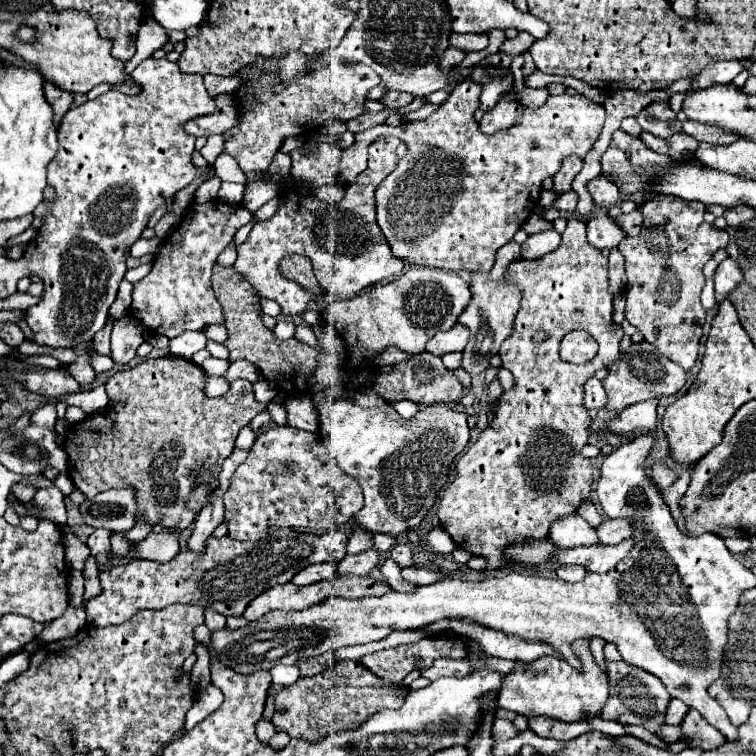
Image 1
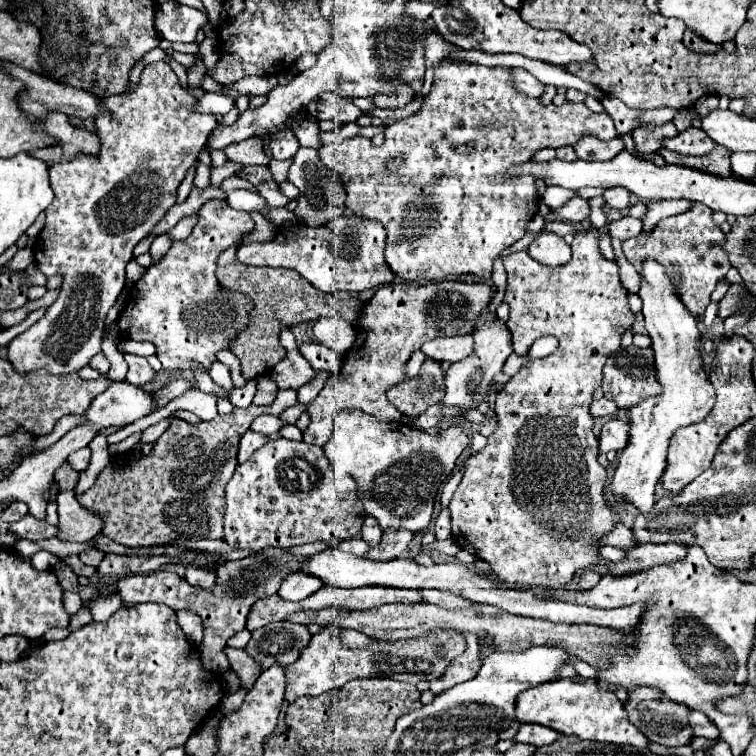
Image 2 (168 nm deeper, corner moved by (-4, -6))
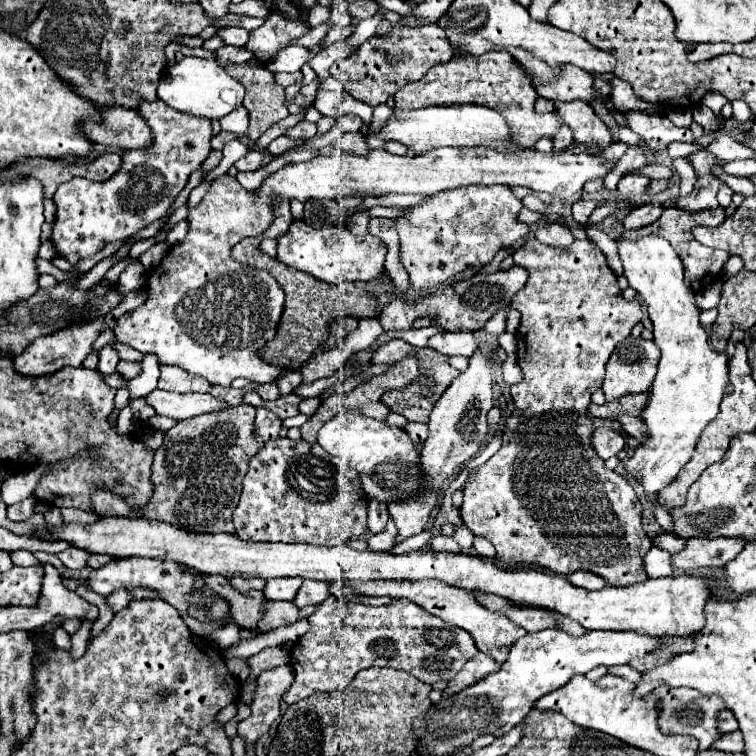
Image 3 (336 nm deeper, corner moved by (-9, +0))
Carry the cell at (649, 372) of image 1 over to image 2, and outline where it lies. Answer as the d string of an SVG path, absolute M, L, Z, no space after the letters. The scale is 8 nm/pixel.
M632 345L628 349L618 349L610 359L646 359L646 365L620 367L612 361L604 365L602 391L604 397L612 399L618 405L618 409L630 409L642 399L654 397L662 391L662 385L656 381L650 349L638 349Z

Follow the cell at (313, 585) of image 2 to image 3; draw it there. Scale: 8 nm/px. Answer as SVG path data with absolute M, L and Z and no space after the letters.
M297 577L267 579L265 587L263 587L263 597L267 601L291 601L301 583L303 583L303 579L297 579Z

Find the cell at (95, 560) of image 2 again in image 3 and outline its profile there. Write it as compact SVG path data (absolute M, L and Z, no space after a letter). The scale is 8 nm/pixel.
M75 547L57 553L57 557L61 559L61 563L67 569L85 569L85 561L89 559L89 555L85 555L85 551L77 551Z

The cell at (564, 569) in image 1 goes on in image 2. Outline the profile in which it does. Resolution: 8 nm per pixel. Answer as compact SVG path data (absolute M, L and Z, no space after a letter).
M584 569L584 571L580 573L580 577L578 577L578 587L580 587L580 589L590 589L598 579L600 579L600 573L598 573L598 571L594 571L594 569Z

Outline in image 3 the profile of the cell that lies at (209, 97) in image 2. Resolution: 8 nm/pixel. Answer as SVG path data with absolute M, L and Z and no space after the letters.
M183 57L175 65L167 67L157 87L157 97L165 101L171 109L177 109L187 115L203 117L209 121L219 121L221 117L241 107L243 95L245 95L243 85L237 79L233 79L225 71L225 67L219 65L219 61L199 59L199 57Z

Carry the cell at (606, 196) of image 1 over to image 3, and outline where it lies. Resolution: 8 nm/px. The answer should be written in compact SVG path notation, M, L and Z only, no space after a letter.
M625 175L621 181L619 181L619 187L617 187L617 193L623 197L623 199L629 199L633 201L635 197L643 195L647 185L649 185L649 177L643 177L643 175Z

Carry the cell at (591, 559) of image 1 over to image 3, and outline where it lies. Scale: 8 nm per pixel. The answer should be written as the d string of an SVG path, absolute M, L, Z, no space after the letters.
M691 537L687 539L687 547L673 555L675 575L685 571L705 569L705 567L723 567L727 561L735 559L745 547L745 539L733 537Z

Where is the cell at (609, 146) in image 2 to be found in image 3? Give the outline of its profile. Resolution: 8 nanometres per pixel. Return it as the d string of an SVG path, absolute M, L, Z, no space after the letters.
M551 101L561 121L571 127L575 141L579 143L601 143L601 149L611 145L611 133L605 123L597 117L593 107L585 101Z

